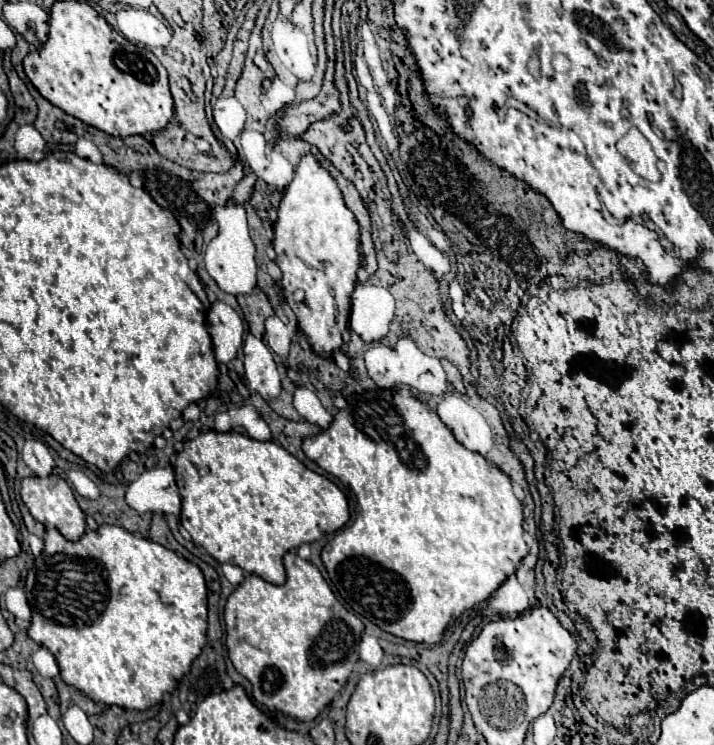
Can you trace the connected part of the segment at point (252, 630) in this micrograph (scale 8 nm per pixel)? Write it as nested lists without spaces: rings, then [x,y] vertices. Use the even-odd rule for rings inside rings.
[[[290,550],[286,552],[284,556],[284,566],[286,566],[286,582],[282,586],[276,586],[276,584],[270,584],[266,582],[264,578],[260,576],[246,576],[244,582],[230,594],[228,602],[226,602],[226,608],[224,608],[224,622],[226,622],[226,646],[228,646],[228,654],[230,654],[230,660],[234,664],[234,668],[246,676],[250,682],[252,682],[252,696],[258,704],[270,708],[270,710],[280,710],[280,712],[286,712],[290,714],[292,718],[298,718],[298,720],[314,720],[334,698],[334,694],[342,688],[342,684],[348,680],[350,672],[352,672],[352,666],[358,662],[358,644],[360,644],[360,638],[362,638],[362,632],[364,632],[364,624],[354,616],[350,614],[334,596],[334,592],[330,590],[328,582],[324,580],[324,576],[320,574],[320,570],[310,562],[310,560],[302,560],[296,550]]]

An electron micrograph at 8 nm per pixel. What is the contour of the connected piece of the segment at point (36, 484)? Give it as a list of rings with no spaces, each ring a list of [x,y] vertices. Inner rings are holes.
[[[50,474],[48,478],[40,478],[40,476],[30,476],[22,480],[22,500],[26,504],[26,508],[30,510],[30,514],[34,516],[34,520],[42,522],[44,526],[52,526],[58,528],[60,534],[68,540],[78,540],[84,532],[86,532],[86,516],[82,512],[82,508],[78,506],[72,488],[68,486],[68,482],[64,478],[60,478],[58,474]]]

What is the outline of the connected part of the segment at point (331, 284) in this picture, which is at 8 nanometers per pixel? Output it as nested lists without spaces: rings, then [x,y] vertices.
[[[306,154],[306,156],[302,156],[302,160],[300,160],[300,164],[298,164],[298,168],[296,168],[296,174],[294,174],[294,180],[284,188],[284,192],[282,192],[282,200],[280,200],[280,206],[278,206],[278,220],[274,222],[274,252],[276,252],[276,264],[280,266],[280,270],[282,270],[282,280],[280,280],[280,286],[284,288],[284,298],[286,298],[286,302],[288,302],[288,306],[294,310],[294,314],[296,314],[296,318],[298,318],[298,326],[300,326],[300,330],[306,334],[306,338],[308,338],[308,342],[310,342],[310,346],[314,348],[314,352],[318,352],[318,354],[322,354],[322,356],[332,356],[332,350],[336,348],[336,346],[342,346],[342,334],[348,330],[348,320],[346,320],[346,316],[348,316],[348,312],[350,312],[350,292],[354,290],[354,284],[356,284],[356,272],[358,272],[358,266],[360,266],[360,262],[362,262],[362,256],[360,256],[360,228],[358,228],[358,220],[356,220],[356,216],[346,208],[346,204],[344,204],[344,196],[342,196],[342,192],[340,192],[340,188],[338,188],[338,184],[336,184],[336,180],[332,178],[332,174],[312,156],[312,154]]]

